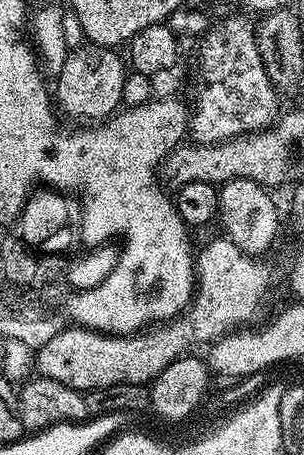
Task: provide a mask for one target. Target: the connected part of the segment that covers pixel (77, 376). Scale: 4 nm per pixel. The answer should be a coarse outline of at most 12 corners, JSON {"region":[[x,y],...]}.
{"region":[[228,238],[196,253],[193,302],[132,336],[65,326],[36,375],[86,394],[148,385],[252,325],[264,259]]}

